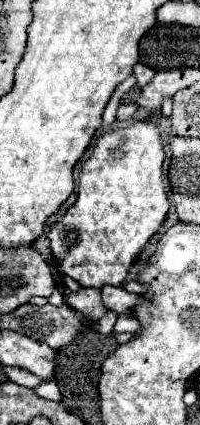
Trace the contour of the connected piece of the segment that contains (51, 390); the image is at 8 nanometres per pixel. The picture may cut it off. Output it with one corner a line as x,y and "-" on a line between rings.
42,382
36,390
34,390
36,394
40,394
42,398
46,398
46,400
56,400
56,402
60,402
60,388
58,388
58,384
56,382

